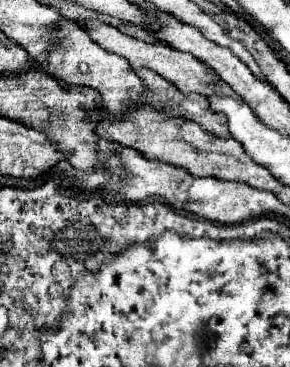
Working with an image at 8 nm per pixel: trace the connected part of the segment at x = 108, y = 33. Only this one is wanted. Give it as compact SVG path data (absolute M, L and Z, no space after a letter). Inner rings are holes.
M89 20L89 24L79 24L81 28L85 28L85 32L89 32L89 36L93 36L95 44L101 44L101 48L105 48L107 52L115 52L117 56L125 56L125 60L129 60L129 64L133 64L133 68L149 68L153 72L157 72L159 76L163 76L165 80L169 80L171 84L175 84L183 94L205 94L209 98L209 92L213 92L213 84L209 84L209 72L205 72L205 64L201 60L197 60L193 54L185 54L179 52L167 44L149 44L149 42L141 42L133 36L127 36L123 32L119 32L117 28L103 24L99 20Z

